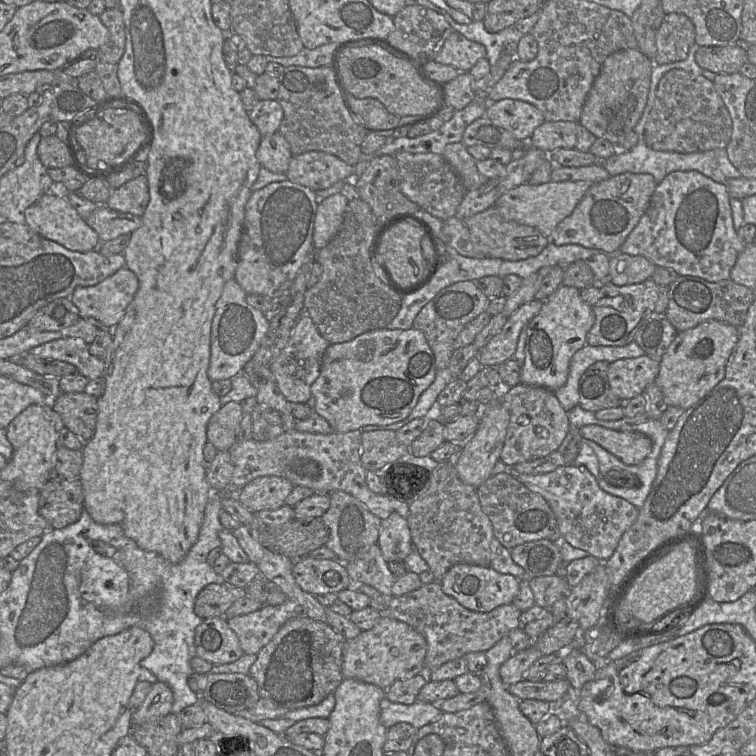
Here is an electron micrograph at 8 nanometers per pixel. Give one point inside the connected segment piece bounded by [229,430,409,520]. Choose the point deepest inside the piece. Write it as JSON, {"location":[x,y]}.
{"location":[323,463]}

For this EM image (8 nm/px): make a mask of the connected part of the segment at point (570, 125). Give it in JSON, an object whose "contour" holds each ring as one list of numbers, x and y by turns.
{"contour":[[545,120,534,129,528,145,545,152,551,152,558,148,575,148,577,124,578,122,574,121]]}

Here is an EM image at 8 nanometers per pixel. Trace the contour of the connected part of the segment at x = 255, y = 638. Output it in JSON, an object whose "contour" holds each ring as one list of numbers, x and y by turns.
{"contour":[[287,599,283,604,265,604,260,609,227,619,245,654,258,654,290,619,304,615,302,606]]}

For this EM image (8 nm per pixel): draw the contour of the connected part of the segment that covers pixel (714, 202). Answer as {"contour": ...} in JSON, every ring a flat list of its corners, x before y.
{"contour":[[698,171,669,173,655,188,638,224,619,248,620,253,643,256,656,266,671,268,680,276,697,276,709,282,730,279,730,272,745,244,734,227,727,186]]}

